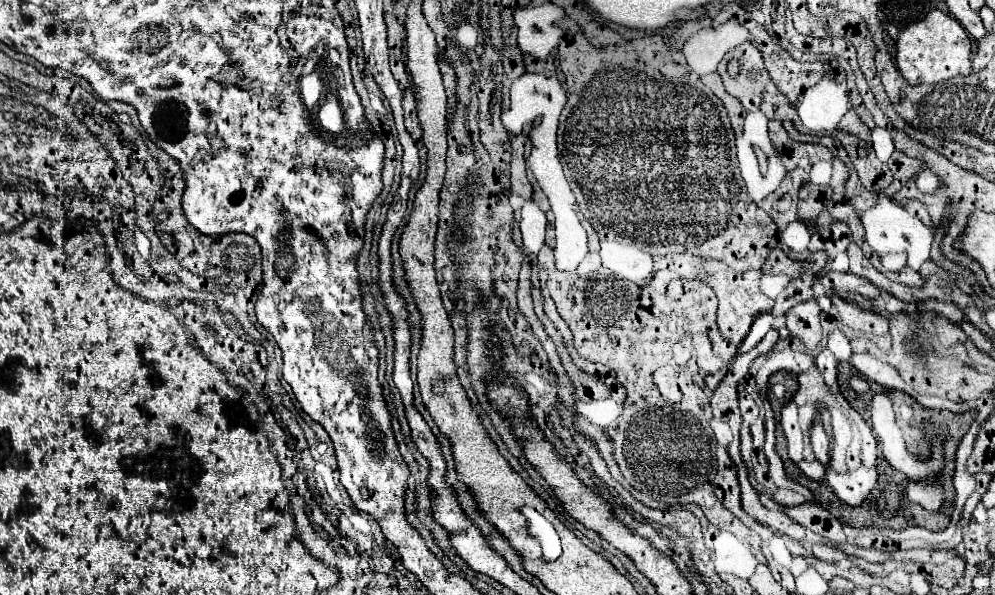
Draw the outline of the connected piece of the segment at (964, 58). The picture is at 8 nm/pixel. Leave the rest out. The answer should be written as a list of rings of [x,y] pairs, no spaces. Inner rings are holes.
[[[940,9],[930,11],[924,19],[908,25],[896,37],[896,65],[902,79],[908,85],[920,83],[940,83],[948,81],[958,75],[968,75],[972,61],[970,61],[970,39],[966,29],[950,15],[942,13]]]

